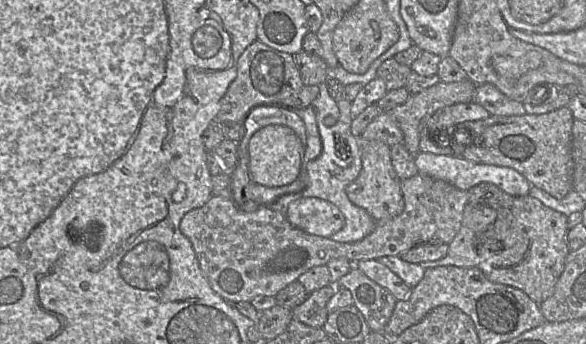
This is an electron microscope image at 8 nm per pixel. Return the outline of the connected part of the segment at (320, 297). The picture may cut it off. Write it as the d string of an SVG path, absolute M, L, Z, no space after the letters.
M329 284L311 292L308 298L292 310L293 319L317 328L323 328L327 317L327 303L336 292L336 286Z

